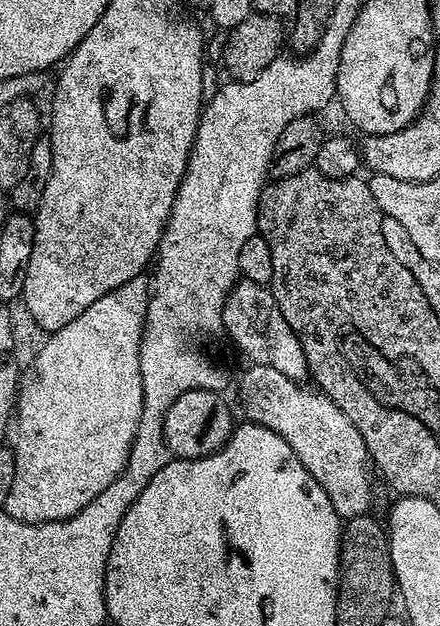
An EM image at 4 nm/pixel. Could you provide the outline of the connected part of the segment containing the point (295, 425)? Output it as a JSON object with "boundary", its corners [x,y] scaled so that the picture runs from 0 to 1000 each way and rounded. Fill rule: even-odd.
{"boundary":[[[580,580],[561,586],[566,589],[545,602],[545,647],[557,660],[552,665],[595,682],[614,682],[614,688],[641,695],[641,701],[650,701],[650,708],[668,714],[668,727],[677,727],[677,733],[686,733],[686,746],[695,746],[695,752],[705,752],[705,759],[723,765],[723,778],[732,778],[732,784],[750,791],[750,804],[773,827],[830,824],[843,815],[836,812],[845,807],[845,768],[836,764],[836,716],[814,682],[795,676],[791,665],[739,628],[716,620],[698,621],[698,613],[641,599],[641,593],[623,593],[623,586]]]}

